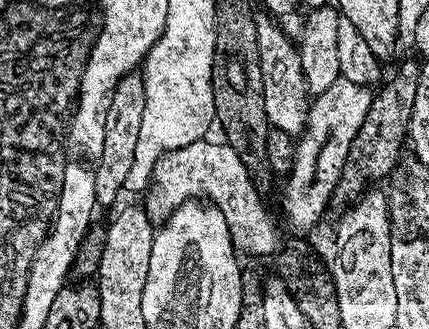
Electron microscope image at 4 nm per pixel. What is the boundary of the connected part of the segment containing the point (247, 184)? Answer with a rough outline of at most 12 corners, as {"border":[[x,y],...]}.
{"border":[[230,144],[164,153],[143,207],[218,208],[238,253],[269,256],[277,228]]}

